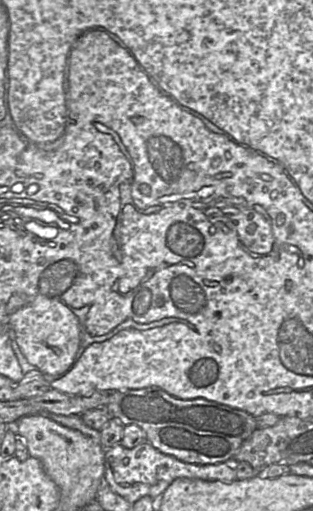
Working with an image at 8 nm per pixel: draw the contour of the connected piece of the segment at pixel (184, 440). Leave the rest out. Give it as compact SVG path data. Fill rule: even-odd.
M158 387L117 390L106 405L111 418L117 418L126 425L137 425L146 433L147 442L160 452L192 464L218 464L231 462L243 442L257 429L255 418L246 411L204 398L180 399Z

